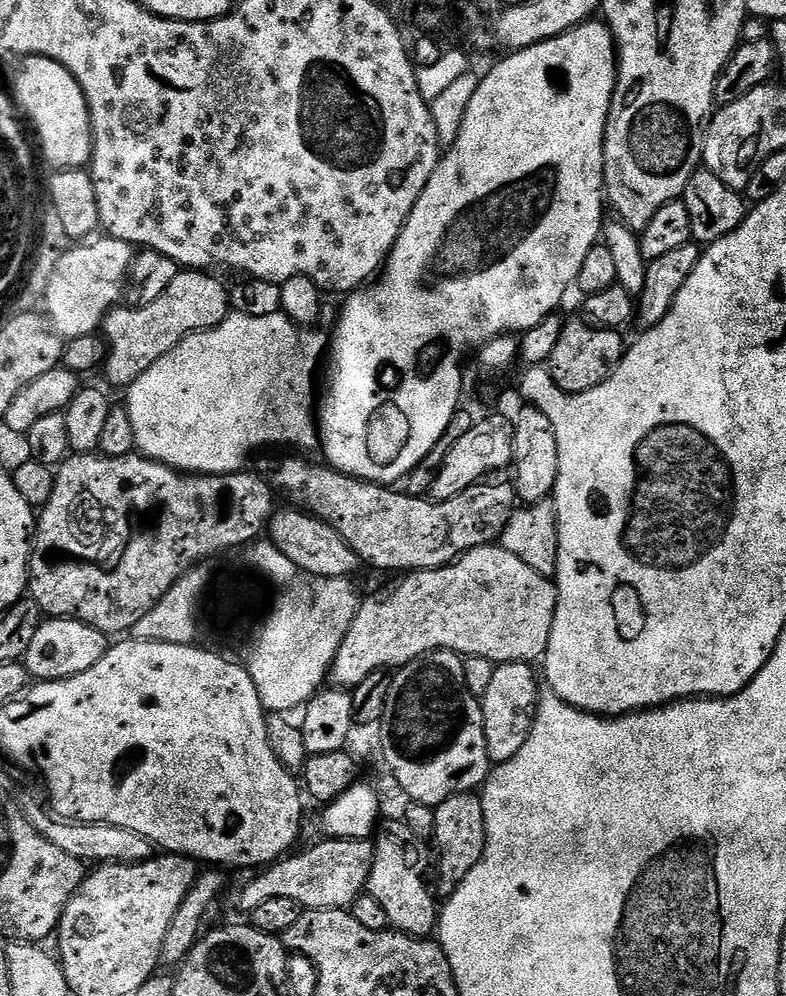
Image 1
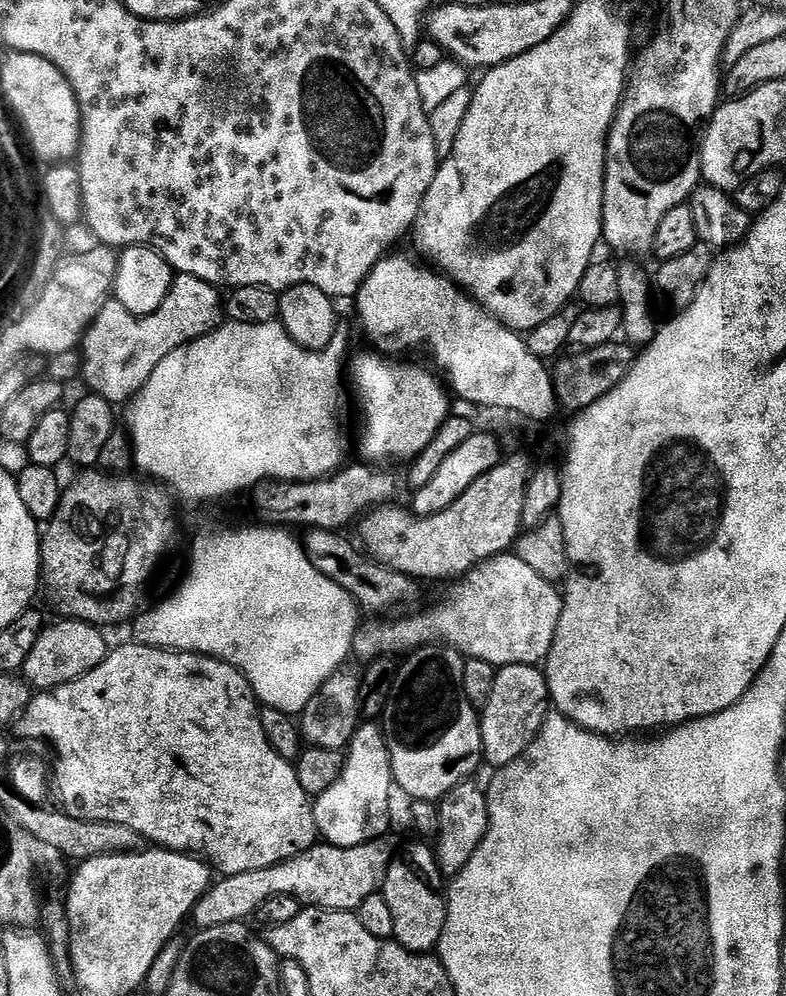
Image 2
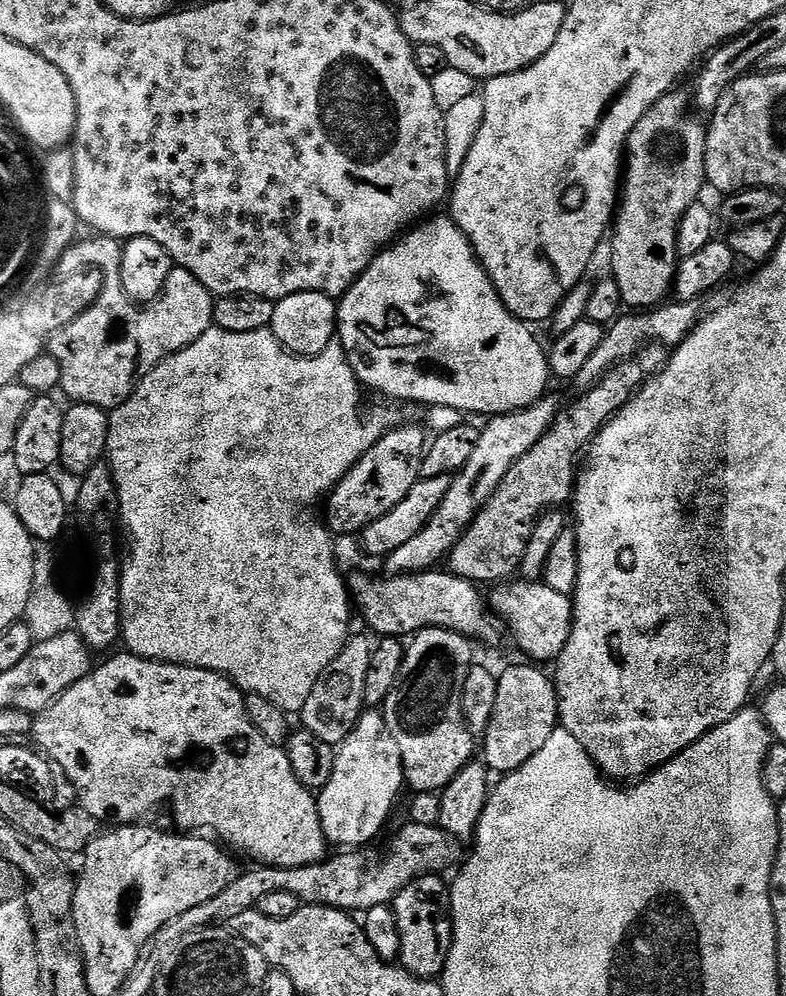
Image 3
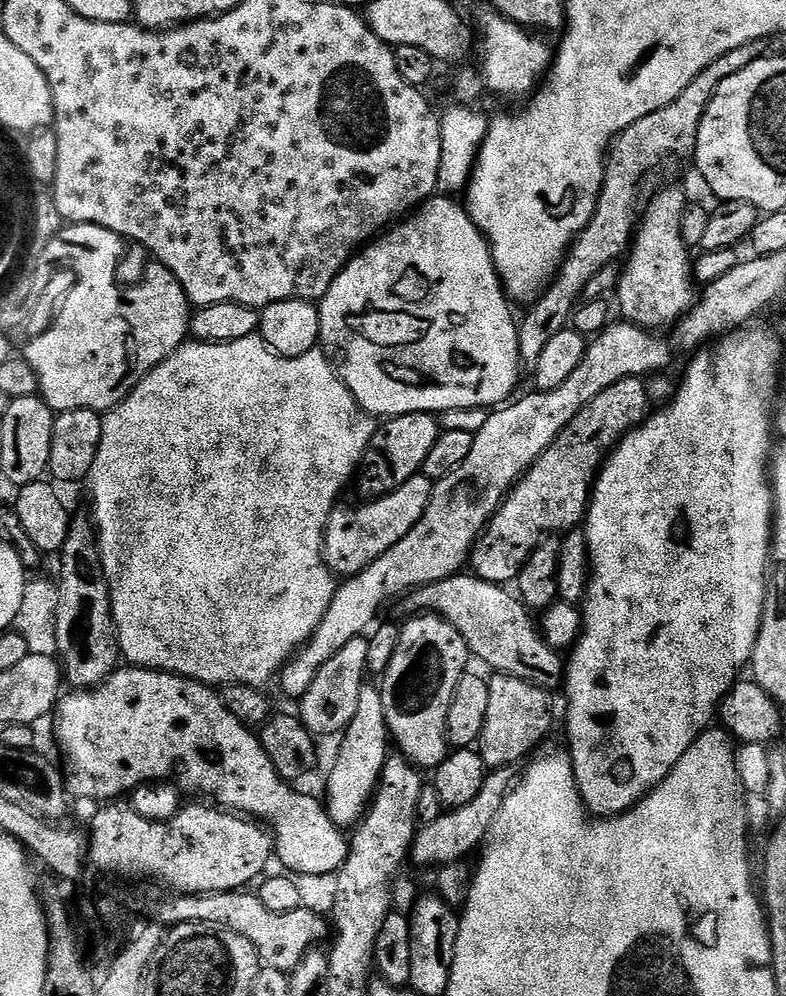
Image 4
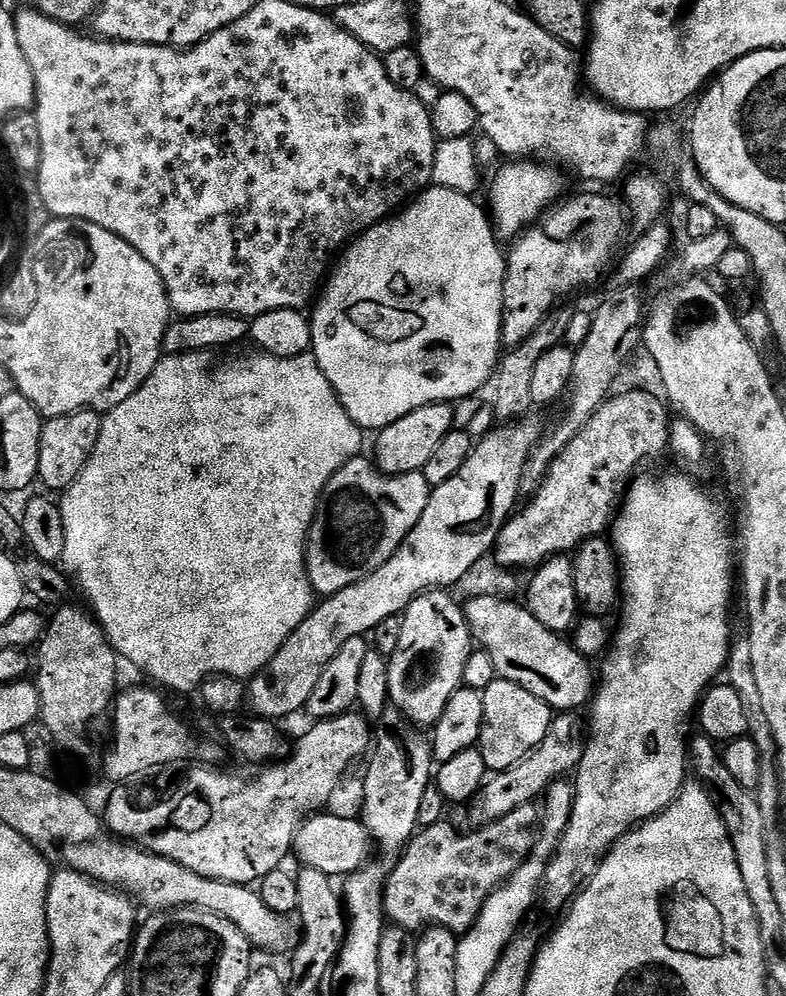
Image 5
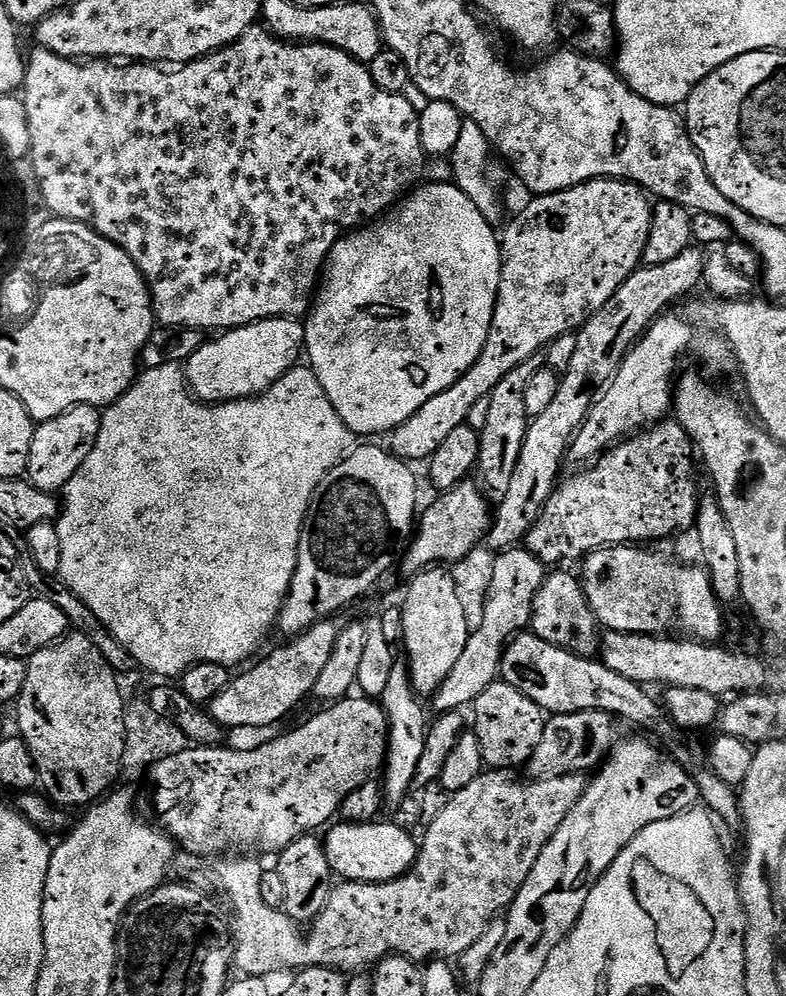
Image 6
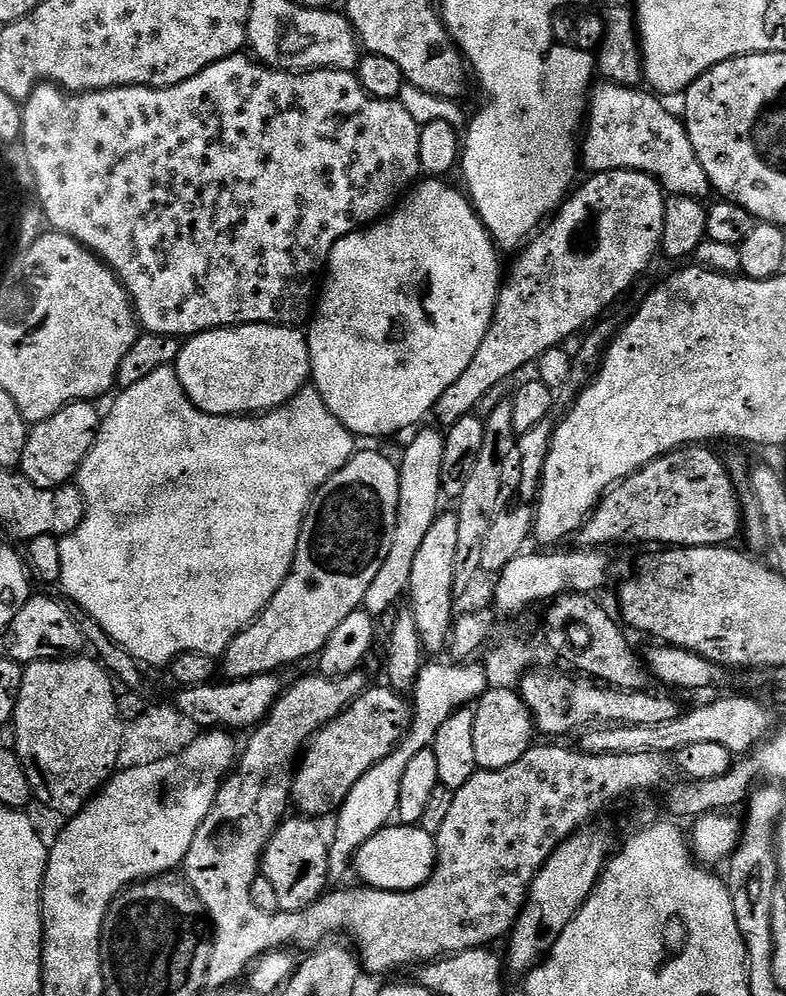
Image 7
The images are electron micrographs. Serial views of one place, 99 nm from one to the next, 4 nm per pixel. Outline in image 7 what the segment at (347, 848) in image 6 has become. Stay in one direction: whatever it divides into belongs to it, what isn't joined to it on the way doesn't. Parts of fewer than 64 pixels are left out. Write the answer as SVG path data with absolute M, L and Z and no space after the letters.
M400 824L399 826L387 826L374 834L356 852L354 859L354 872L361 876L363 883L370 888L376 888L379 892L409 892L418 886L422 886L432 877L436 869L436 838L433 833L422 830L419 826Z

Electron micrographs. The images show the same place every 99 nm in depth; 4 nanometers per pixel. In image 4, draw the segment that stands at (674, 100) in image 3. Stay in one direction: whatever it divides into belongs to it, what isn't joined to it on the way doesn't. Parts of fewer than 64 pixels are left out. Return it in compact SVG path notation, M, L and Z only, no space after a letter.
M676 186L653 191L645 203L626 256L628 265L623 265L614 291L614 299L620 303L620 312L624 315L621 317L629 324L649 330L664 330L660 328L675 325L694 303L694 264L690 256L688 260L690 249L682 238L682 214L690 200L684 197L682 189L672 187Z

